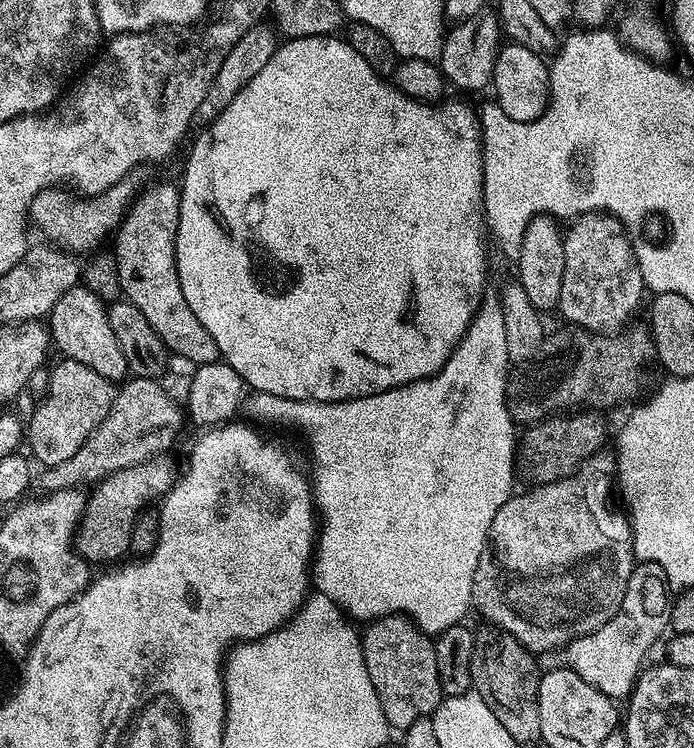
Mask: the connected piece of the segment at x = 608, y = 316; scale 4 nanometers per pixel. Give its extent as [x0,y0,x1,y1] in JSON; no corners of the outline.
[558,212,646,334]

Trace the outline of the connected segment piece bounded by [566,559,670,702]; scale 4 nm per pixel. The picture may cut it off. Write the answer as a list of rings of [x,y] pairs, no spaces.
[[[645,559],[640,563],[633,567],[626,582],[626,594],[615,614],[605,624],[598,626],[598,630],[570,641],[566,649],[567,667],[572,668],[582,682],[590,682],[594,690],[602,690],[602,694],[617,702],[627,701],[631,696],[636,679],[649,659],[648,651],[655,646],[664,628],[666,632],[669,627],[668,579],[664,577],[662,566],[658,566],[654,560]]]

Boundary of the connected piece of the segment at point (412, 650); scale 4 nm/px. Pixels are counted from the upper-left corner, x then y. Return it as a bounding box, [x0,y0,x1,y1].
[363,622,442,730]

